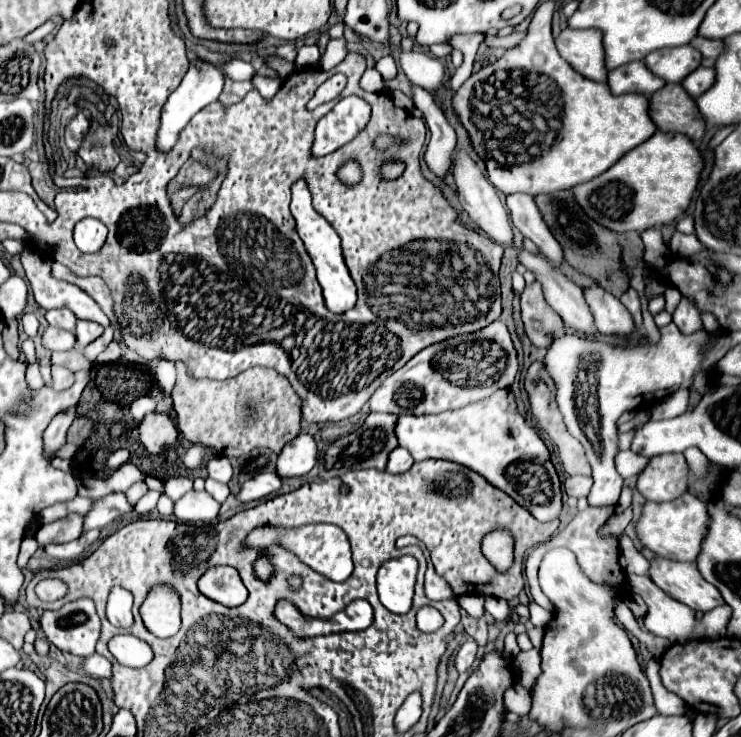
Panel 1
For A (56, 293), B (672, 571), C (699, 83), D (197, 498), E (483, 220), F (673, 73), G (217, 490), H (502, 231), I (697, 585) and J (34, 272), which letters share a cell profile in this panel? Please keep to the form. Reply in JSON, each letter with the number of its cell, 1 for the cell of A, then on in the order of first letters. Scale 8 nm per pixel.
{"A":1,"B":2,"C":3,"D":4,"E":5,"F":6,"G":7,"H":5,"I":2,"J":1}

